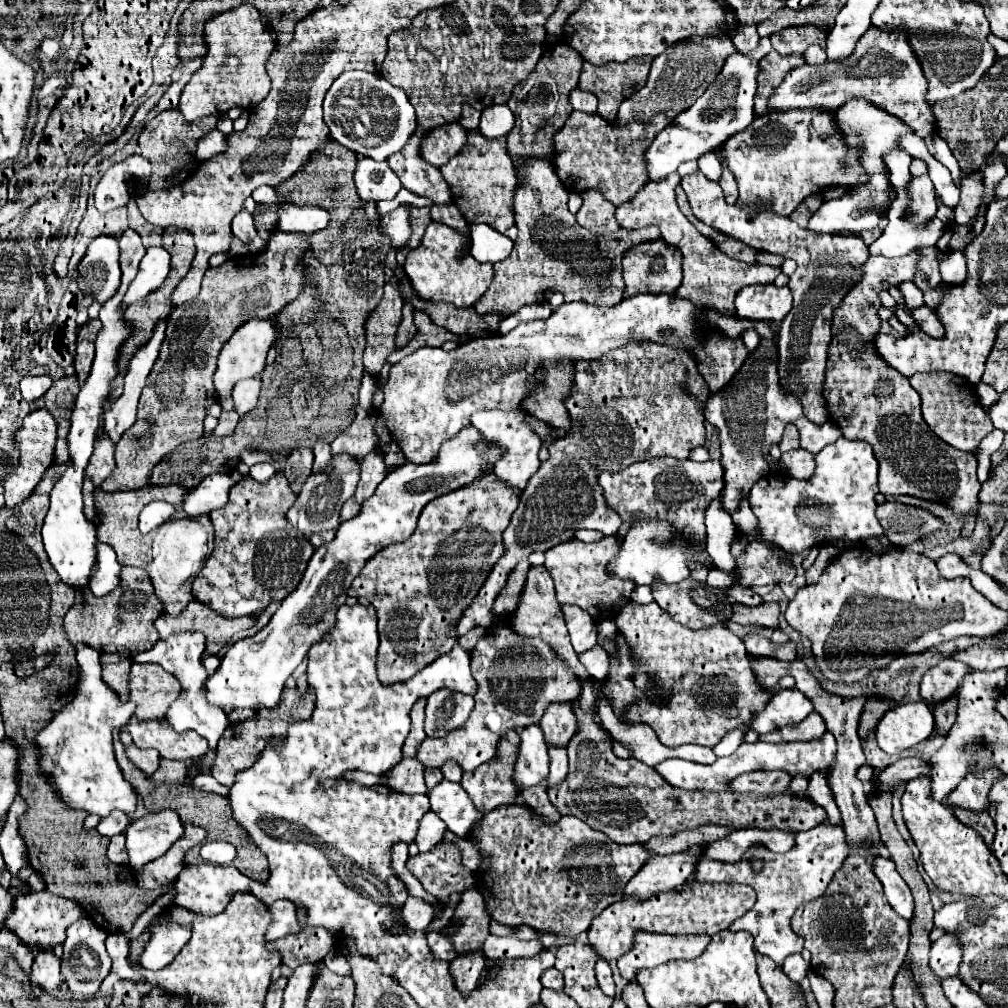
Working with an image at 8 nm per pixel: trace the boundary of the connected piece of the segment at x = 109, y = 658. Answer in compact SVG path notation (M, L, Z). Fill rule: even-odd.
M103 653L100 658L103 667L103 681L115 689L121 701L129 701L129 671L133 661L125 655Z

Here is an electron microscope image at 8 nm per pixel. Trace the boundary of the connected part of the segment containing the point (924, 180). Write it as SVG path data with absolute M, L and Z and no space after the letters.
M927 175L911 177L907 185L909 195L909 215L915 225L925 225L937 213L937 201L933 195L933 183L929 183Z

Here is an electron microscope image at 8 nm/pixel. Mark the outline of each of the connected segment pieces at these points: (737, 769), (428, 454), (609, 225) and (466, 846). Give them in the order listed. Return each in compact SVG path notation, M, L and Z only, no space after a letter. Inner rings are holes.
M827 731L823 737L815 739L815 741L795 741L795 743L741 743L741 747L729 755L729 757L721 757L717 759L713 765L699 765L678 758L669 758L663 763L655 765L655 771L665 777L667 782L677 788L685 790L699 791L725 791L729 787L729 783L747 771L757 771L757 769L767 769L767 767L779 767L781 771L789 771L791 775L801 773L811 777L815 771L821 773L829 773L829 765L833 765L833 755L837 751L837 743L833 739L833 735Z
M637 295L633 299L623 299L617 305L605 307L605 305L589 305L585 301L581 303L563 303L559 305L553 315L545 321L529 321L507 335L499 337L487 337L487 339L475 339L469 343L459 345L453 351L433 349L433 347L421 347L419 351L411 353L409 357L395 363L389 371L389 379L383 387L385 401L379 407L375 433L379 437L377 451L383 455L387 473L391 473L397 465L403 463L429 463L429 459L437 457L437 451L443 441L451 439L461 431L461 427L469 425L469 415L481 409L517 409L521 407L521 399L527 395L529 379L533 379L533 371L545 363L545 359L601 359L601 355L609 353L611 349L625 347L633 341L653 339L655 343L667 343L669 347L685 349L693 347L697 343L697 331L693 331L693 321L689 315L693 313L693 307L685 303L685 299L673 299L673 295Z
M587 189L581 195L583 195L583 205L577 213L577 223L581 223L581 227L593 233L609 233L619 229L615 219L615 205L609 203L601 195L601 191Z
M447 831L443 839L445 839L445 841L453 841L453 843L457 843L457 845L459 845L463 865L468 867L472 872L479 869L481 857L468 839L459 839L459 837L455 837L451 831Z

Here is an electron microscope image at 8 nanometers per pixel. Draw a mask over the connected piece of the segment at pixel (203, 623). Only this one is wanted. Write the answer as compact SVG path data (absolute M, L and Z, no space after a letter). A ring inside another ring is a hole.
M193 601L187 605L181 615L167 615L163 613L155 627L159 631L159 637L165 639L169 635L177 635L181 631L201 631L207 637L207 653L219 653L227 647L227 643L237 635L241 629L253 627L257 623L257 617L239 617L239 619L227 619L221 613L209 609L209 605L201 601Z

